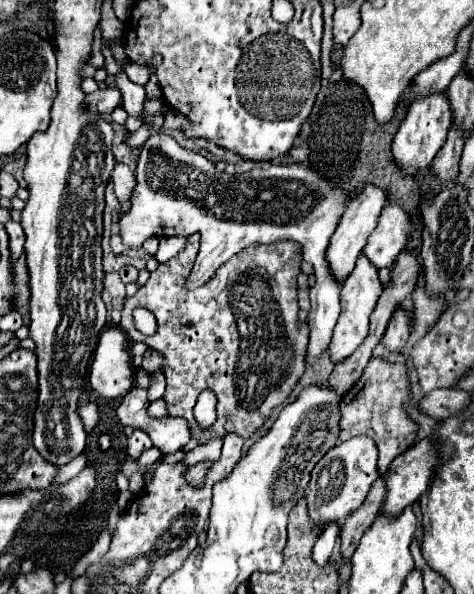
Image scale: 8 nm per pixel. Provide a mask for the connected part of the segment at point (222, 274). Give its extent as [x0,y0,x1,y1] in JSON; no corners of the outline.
[120,235,308,443]

